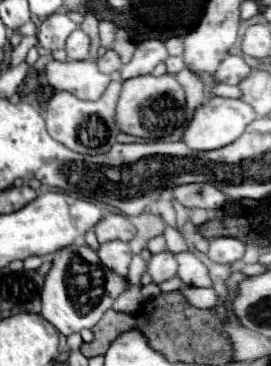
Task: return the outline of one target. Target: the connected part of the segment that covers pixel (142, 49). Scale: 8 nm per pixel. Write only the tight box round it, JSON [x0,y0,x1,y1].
[121,40,167,82]

